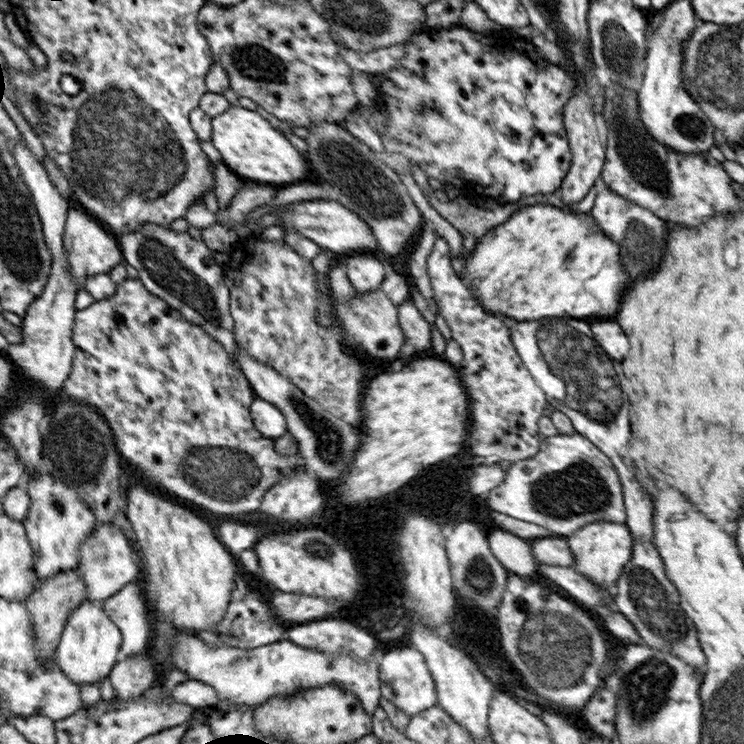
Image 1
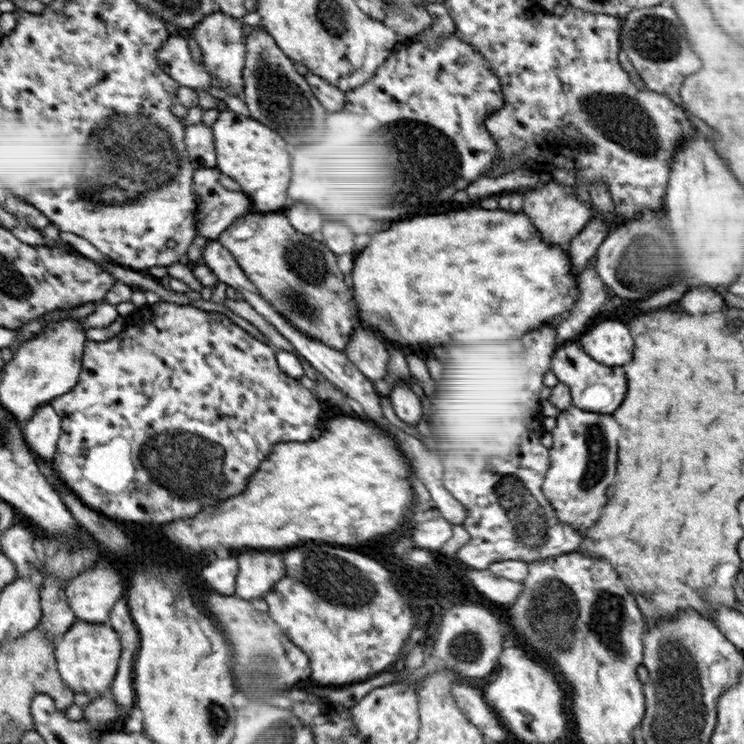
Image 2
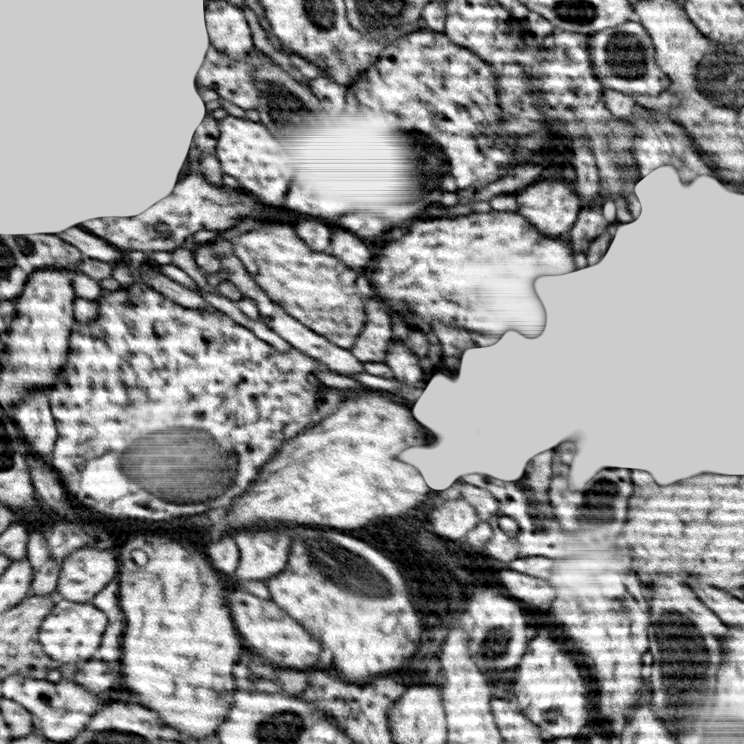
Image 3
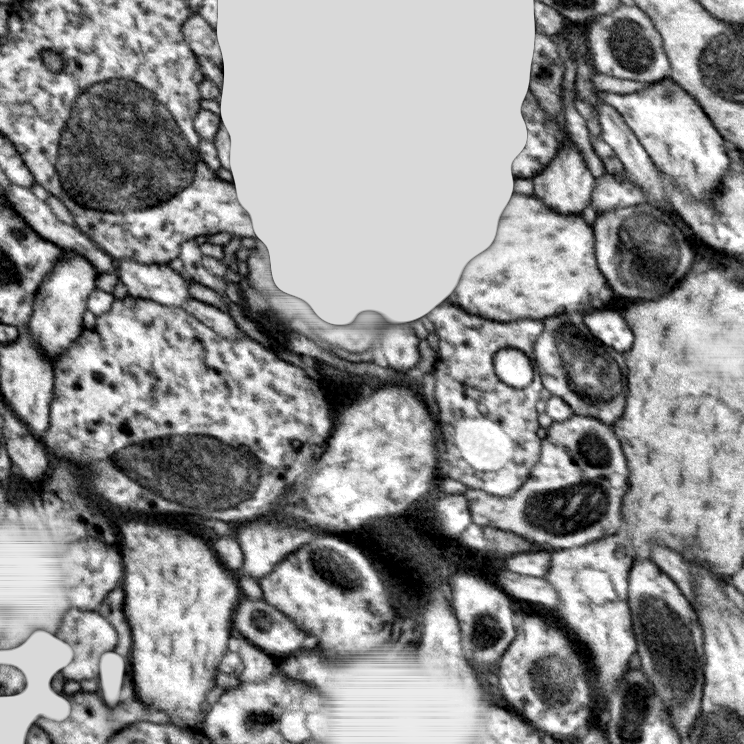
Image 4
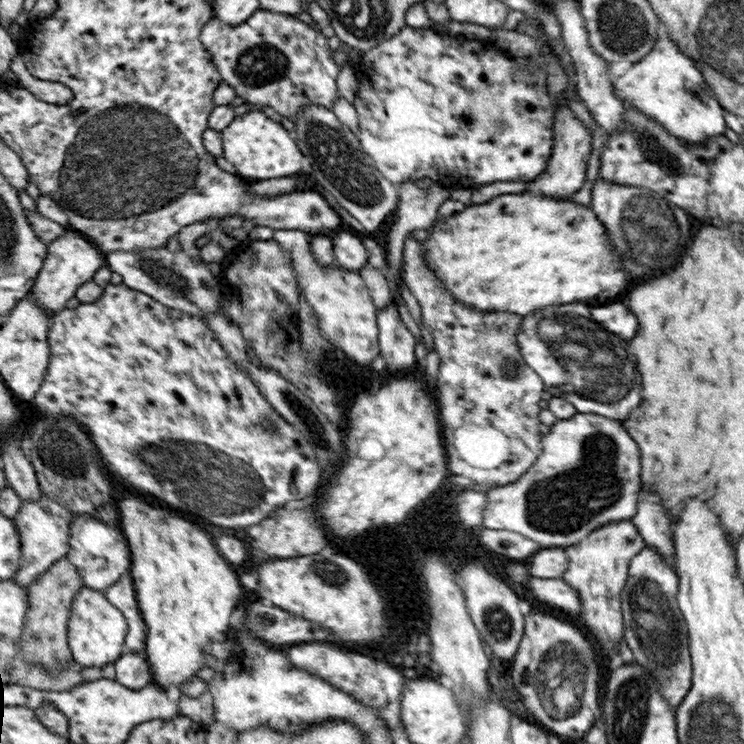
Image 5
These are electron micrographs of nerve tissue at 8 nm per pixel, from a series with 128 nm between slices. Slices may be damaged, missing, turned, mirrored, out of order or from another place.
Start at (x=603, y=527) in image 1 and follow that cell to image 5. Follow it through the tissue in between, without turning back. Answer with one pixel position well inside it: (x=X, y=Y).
(x=601, y=565)

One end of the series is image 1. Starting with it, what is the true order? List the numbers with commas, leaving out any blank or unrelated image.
1, 5, 4, 3, 2

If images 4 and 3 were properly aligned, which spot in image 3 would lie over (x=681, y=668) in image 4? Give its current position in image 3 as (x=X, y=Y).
(x=689, y=657)

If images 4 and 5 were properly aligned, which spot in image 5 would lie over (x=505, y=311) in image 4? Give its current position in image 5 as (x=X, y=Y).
(x=500, y=313)

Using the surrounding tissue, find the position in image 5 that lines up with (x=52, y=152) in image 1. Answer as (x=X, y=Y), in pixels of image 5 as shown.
(x=48, y=174)

